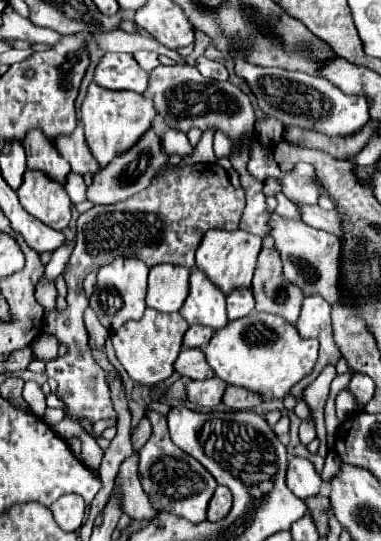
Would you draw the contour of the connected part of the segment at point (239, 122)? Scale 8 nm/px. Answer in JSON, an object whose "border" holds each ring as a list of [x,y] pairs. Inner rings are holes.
{"border":[[[158,65],[150,73],[150,85],[144,91],[144,97],[154,99],[156,111],[164,117],[164,123],[178,131],[190,131],[192,127],[218,127],[228,137],[238,139],[240,135],[254,129],[254,109],[248,95],[244,95],[232,83],[214,83],[206,79],[192,65]]]}

